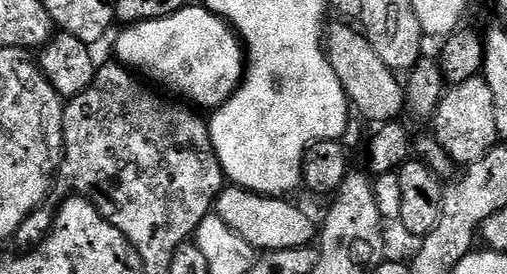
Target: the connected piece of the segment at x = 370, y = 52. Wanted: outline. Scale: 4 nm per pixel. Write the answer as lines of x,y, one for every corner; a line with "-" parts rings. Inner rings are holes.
331,23
325,33
324,42
328,47
328,54
336,68
343,85
347,90
351,105
358,108
370,120
377,122
394,122
399,119
402,107
407,107
408,92
402,89
402,84
398,81
399,73
384,62
384,58
378,53
369,35
365,31
357,32
354,28
349,28
349,23

